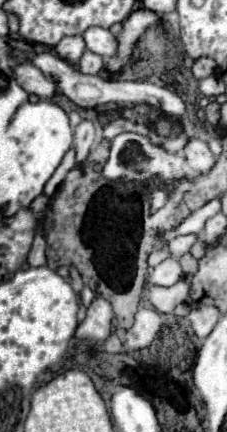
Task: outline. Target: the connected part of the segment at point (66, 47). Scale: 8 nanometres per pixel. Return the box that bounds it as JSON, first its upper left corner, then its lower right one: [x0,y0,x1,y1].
[53,35,85,63]

